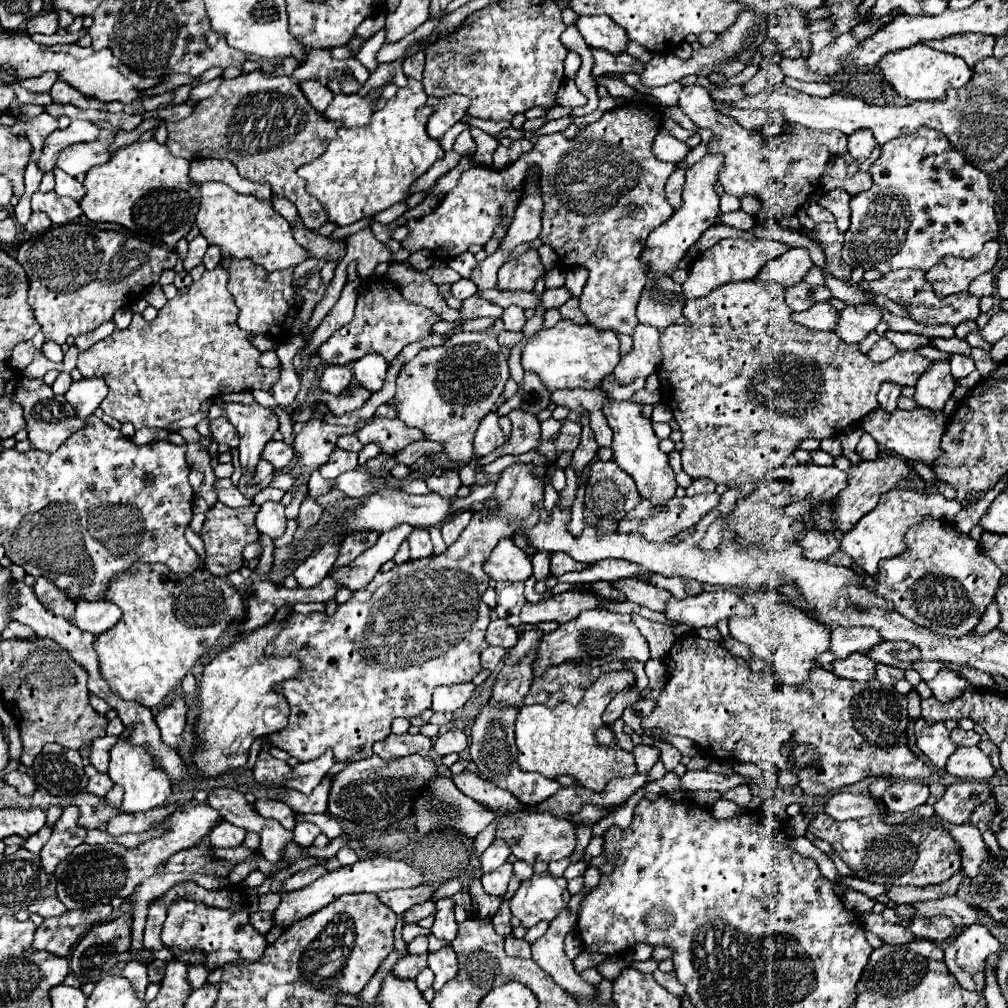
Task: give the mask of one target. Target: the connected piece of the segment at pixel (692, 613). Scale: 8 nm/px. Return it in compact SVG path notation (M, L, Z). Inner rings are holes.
M701 592L697 596L687 596L683 600L671 596L663 612L669 620L687 624L691 628L715 626L723 618L751 616L753 608L743 604L735 592Z

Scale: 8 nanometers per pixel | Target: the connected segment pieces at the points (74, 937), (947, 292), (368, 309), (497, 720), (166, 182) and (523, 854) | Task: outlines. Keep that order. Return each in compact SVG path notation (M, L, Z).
M107 904L107 908L101 910L67 910L61 916L45 918L43 924L37 926L33 948L67 956L75 942L81 940L85 930L101 920L107 920L111 910L111 904Z
M989 240L983 246L983 250L975 254L971 260L959 260L959 258L947 256L943 264L937 264L927 272L927 282L941 298L963 292L977 276L989 272L995 266L997 254L999 254L999 242Z
M371 276L363 280L363 286L359 290L355 318L339 328L321 348L319 356L327 364L351 364L359 360L361 356L369 352L381 354L387 362L391 362L407 344L417 342L431 334L431 326L439 322L439 316L433 314L429 308L415 306L403 300L397 286L391 284L387 278L381 280L381 276Z
M489 702L483 704L479 708L479 714L475 718L475 724L471 728L471 760L477 764L479 772L483 778L495 782L499 788L509 790L519 802L523 802L525 806L533 806L539 804L543 800L547 800L549 796L553 796L561 784L557 780L549 780L537 772L521 772L517 758L515 758L515 734L513 734L513 726L515 726L515 718L517 718L519 710L517 708L491 708Z
M155 140L135 142L121 148L103 166L87 172L85 196L79 206L91 222L111 222L125 226L149 242L163 242L169 248L187 236L199 210L199 186L189 178L189 160L175 158L165 144Z
M531 812L519 816L519 820L499 820L495 830L497 840L505 840L511 848L511 854L527 864L535 862L553 862L563 860L575 850L575 824L569 820L559 820L547 812Z

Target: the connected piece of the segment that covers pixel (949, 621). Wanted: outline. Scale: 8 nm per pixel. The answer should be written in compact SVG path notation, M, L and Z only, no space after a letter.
M931 516L907 530L905 544L907 548L903 554L879 564L879 572L873 576L877 586L871 590L883 600L891 602L895 612L939 636L965 636L971 632L979 624L985 608L991 604L999 588L999 580L1003 578L1003 572L997 568L997 564L981 552L979 542L971 540L967 534L957 532L949 522L935 520Z

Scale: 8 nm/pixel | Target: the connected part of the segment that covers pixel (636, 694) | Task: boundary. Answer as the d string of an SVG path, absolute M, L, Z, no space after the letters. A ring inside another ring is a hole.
M633 687L625 688L619 692L603 713L602 720L605 725L612 725L617 719L621 718L623 711L629 708L633 702L641 698L641 692Z

